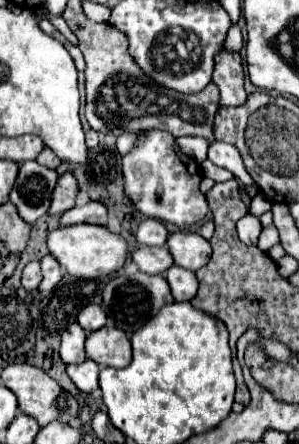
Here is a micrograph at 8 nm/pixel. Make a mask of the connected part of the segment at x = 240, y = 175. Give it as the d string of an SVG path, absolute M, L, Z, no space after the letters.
M213 141L213 143L209 145L207 158L213 164L231 171L234 177L238 179L244 187L254 184L235 146L221 143L221 141Z

